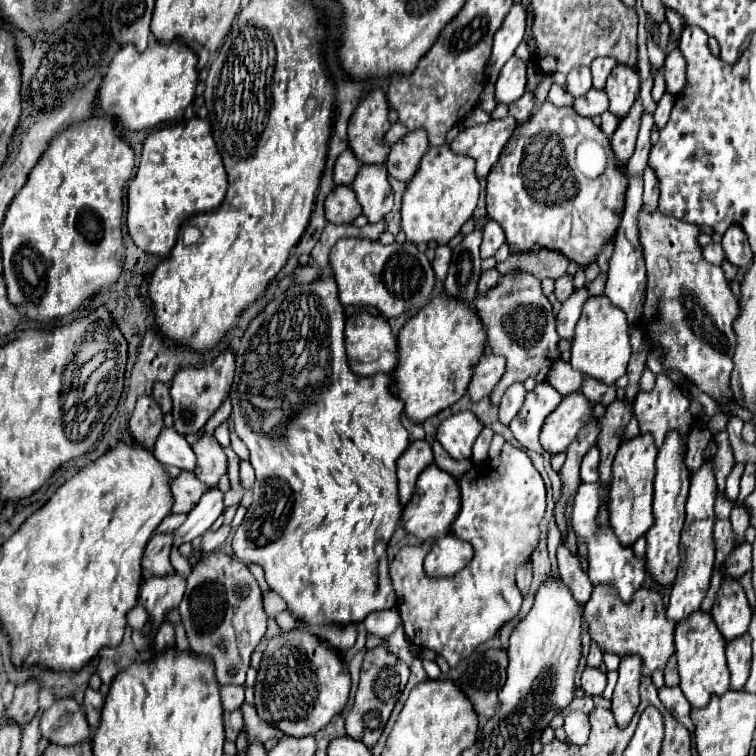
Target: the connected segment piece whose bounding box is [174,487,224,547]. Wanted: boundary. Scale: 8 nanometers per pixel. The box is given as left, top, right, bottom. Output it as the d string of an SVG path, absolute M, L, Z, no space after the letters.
M214 487L202 495L198 505L188 513L188 519L178 531L174 533L174 545L190 543L192 539L200 537L210 529L210 525L224 513L224 493Z

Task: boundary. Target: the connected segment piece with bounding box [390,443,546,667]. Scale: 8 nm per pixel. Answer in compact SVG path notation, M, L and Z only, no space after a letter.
M504 443L498 457L474 465L458 481L458 485L462 493L462 505L452 525L452 533L472 543L474 559L456 575L442 579L432 579L422 569L424 555L430 549L428 543L416 547L402 547L394 557L394 561L390 563L390 579L398 595L398 613L402 617L402 625L408 641L420 649L424 647L432 649L436 655L444 657L450 667L456 667L478 645L492 639L506 621L518 615L522 605L522 595L516 587L516 571L526 563L530 563L530 557L540 541L540 521L544 519L544 511L546 511L546 487L540 473L534 469L528 455L510 443Z

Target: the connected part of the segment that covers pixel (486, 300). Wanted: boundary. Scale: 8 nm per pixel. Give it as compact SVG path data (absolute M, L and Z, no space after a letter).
M504 275L496 287L474 299L474 307L488 333L488 345L496 355L506 357L508 361L504 377L492 391L492 403L500 403L504 391L516 381L524 381L526 377L534 377L538 383L546 381L550 367L560 359L560 335L556 333L554 309L548 297L542 293L540 281L534 275L524 275L522 291L516 295L516 299L506 299L506 287L512 287L510 275Z

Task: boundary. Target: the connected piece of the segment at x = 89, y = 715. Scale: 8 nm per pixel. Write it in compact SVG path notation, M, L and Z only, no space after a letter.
M88 689L86 695L84 695L84 711L86 711L86 719L88 719L88 725L90 725L92 733L96 731L96 727L100 723L102 705L104 705L104 697L98 691Z

